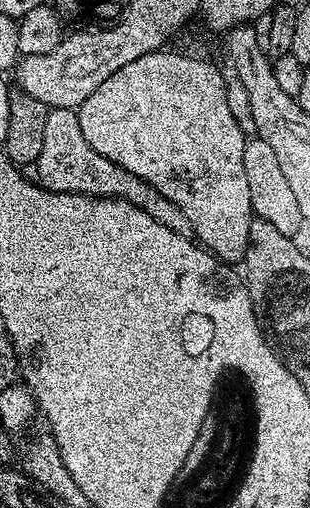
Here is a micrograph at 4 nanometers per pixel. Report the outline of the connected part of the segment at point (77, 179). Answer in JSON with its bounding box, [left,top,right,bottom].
[35,108,190,235]

